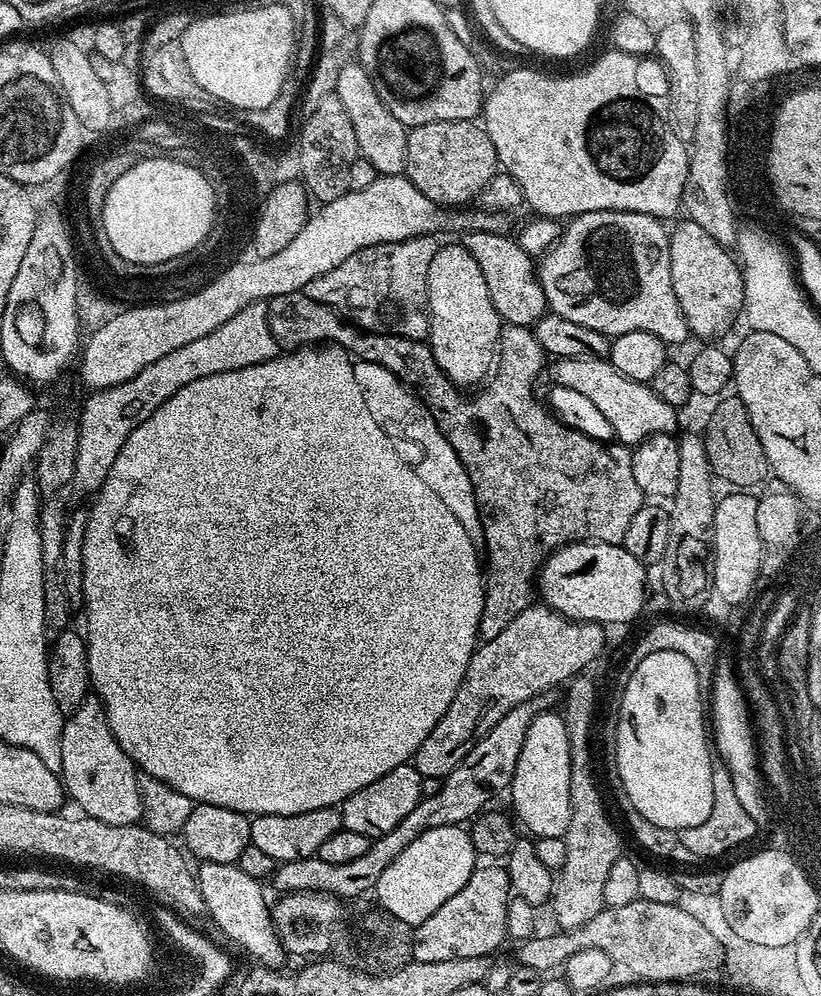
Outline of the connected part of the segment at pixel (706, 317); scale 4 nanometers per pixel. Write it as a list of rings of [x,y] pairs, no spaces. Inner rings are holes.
[[[687,218],[681,220],[676,229],[671,229],[668,238],[674,298],[678,298],[687,331],[693,337],[720,336],[735,322],[736,315],[741,315],[744,273],[737,257],[719,245],[697,222]]]

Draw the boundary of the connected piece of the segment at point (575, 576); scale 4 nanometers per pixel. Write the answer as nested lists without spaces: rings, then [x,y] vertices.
[[[577,542],[557,548],[544,561],[538,572],[538,596],[547,607],[571,620],[590,620],[594,624],[624,624],[632,620],[644,608],[644,572],[645,565],[634,558],[619,544],[598,544],[595,542]]]

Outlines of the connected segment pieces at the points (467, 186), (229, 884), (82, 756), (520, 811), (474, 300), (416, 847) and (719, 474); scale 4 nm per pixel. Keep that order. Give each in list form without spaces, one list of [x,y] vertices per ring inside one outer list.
[[[447,120],[446,122],[430,122],[417,128],[408,129],[406,142],[406,162],[403,175],[407,176],[426,198],[441,206],[464,206],[467,200],[475,201],[481,190],[490,182],[490,178],[498,171],[498,161],[494,142],[490,142],[488,133],[479,123],[471,120]]]
[[[202,862],[198,867],[197,884],[203,896],[205,911],[219,930],[232,943],[258,959],[255,961],[263,967],[281,969],[286,952],[278,936],[272,910],[268,908],[261,881],[242,872],[236,864]]]
[[[99,699],[84,700],[82,706],[78,706],[78,710],[71,712],[65,719],[62,730],[62,766],[59,775],[62,777],[62,783],[71,803],[73,800],[80,807],[79,811],[83,815],[93,816],[98,822],[106,822],[110,826],[135,824],[143,817],[142,798],[138,790],[140,781],[138,769],[126,754],[126,750],[118,746],[108,725],[108,720],[104,716],[104,706]]]
[[[545,710],[530,722],[518,766],[514,770],[510,797],[515,819],[525,824],[536,838],[563,836],[570,826],[572,798],[570,796],[571,746],[566,722],[559,711]]]
[[[441,243],[426,274],[426,290],[426,343],[438,366],[452,379],[453,385],[461,389],[471,389],[468,388],[471,384],[479,385],[493,371],[494,361],[498,356],[502,321],[498,310],[494,310],[494,302],[490,302],[486,278],[482,278],[482,270],[478,267],[478,262],[474,262],[474,254],[470,254],[470,250],[466,250],[463,243]]]
[[[451,824],[426,830],[382,870],[374,889],[374,897],[381,909],[393,920],[401,920],[409,926],[426,922],[442,902],[454,898],[478,867],[478,857],[472,845],[471,835],[463,827]]]
[[[735,394],[728,395],[716,400],[714,414],[703,430],[706,456],[712,467],[712,475],[717,481],[725,480],[726,483],[732,484],[728,486],[736,490],[752,490],[755,489],[755,484],[769,479],[770,469],[766,450],[762,450],[762,442],[750,422],[750,414],[740,401],[740,397]]]

